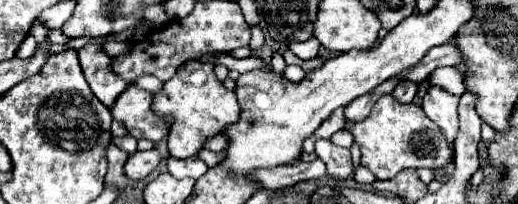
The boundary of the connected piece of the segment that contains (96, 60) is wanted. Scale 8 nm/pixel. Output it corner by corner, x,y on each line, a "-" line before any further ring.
85,45
83,49
77,51
79,53
79,63
81,69
85,73
85,79
93,91
93,95
105,103
107,107
113,105
113,99
117,99
117,95
129,85
125,79
121,79
111,63
113,57
109,57
101,45

